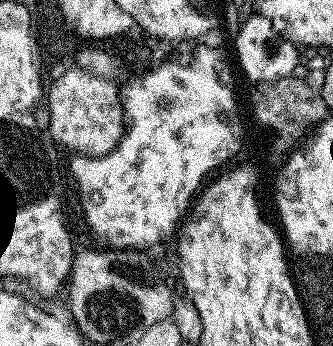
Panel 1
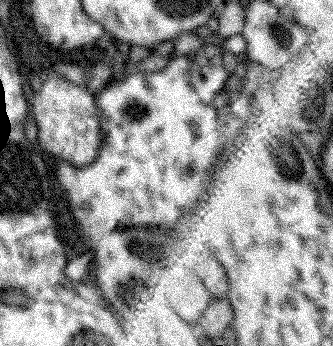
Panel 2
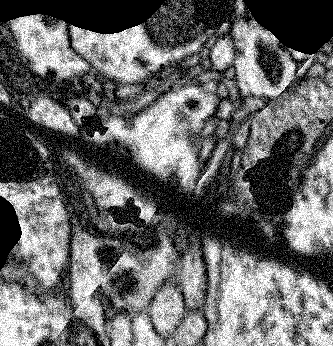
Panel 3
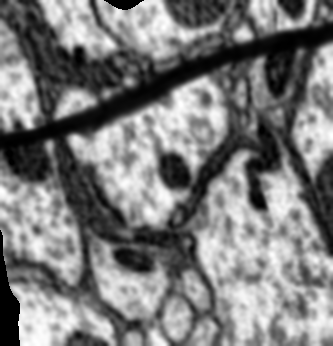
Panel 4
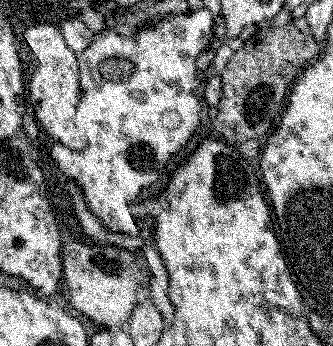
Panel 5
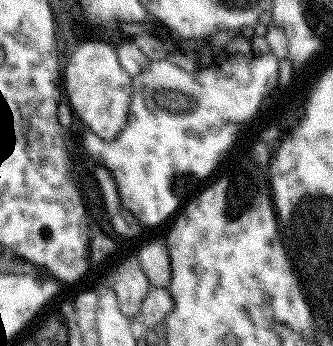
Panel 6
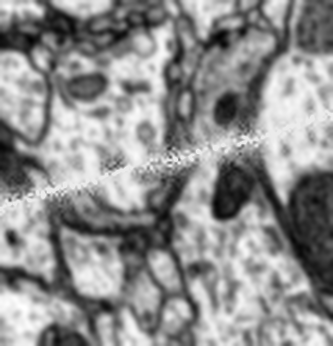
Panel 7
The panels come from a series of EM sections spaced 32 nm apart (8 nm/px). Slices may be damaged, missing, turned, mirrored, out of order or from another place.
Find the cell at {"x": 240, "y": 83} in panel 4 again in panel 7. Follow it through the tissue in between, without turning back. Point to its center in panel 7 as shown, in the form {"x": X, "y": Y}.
{"x": 185, "y": 107}

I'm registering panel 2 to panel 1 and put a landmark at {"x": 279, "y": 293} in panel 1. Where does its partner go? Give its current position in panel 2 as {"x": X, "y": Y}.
{"x": 315, "y": 242}

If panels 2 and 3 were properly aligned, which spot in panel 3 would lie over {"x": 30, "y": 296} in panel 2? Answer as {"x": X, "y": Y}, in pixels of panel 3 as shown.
{"x": 30, "y": 271}

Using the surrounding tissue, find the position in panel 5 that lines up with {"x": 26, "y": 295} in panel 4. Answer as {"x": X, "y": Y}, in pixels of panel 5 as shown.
{"x": 0, "y": 304}

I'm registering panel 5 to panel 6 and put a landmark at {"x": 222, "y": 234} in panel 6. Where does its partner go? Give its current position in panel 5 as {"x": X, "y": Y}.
{"x": 209, "y": 226}

